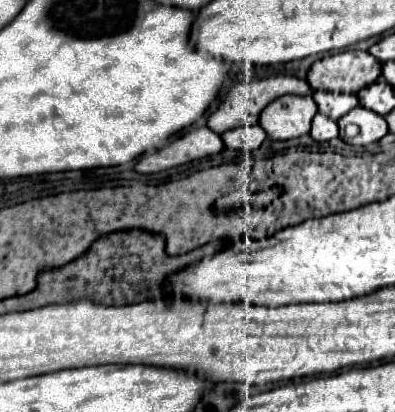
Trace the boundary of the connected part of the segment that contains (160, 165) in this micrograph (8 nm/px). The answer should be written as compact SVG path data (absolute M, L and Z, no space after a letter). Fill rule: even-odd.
M198 127L198 129L188 131L184 137L174 139L160 151L140 157L134 169L146 175L158 173L158 171L164 171L176 165L184 165L194 159L202 159L214 153L220 153L222 149L224 149L224 143L218 133L214 133L208 127Z

